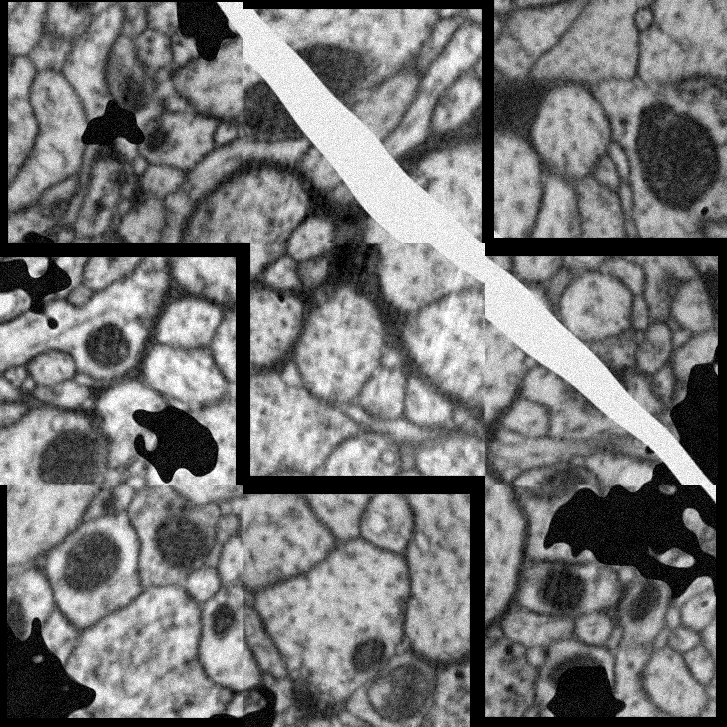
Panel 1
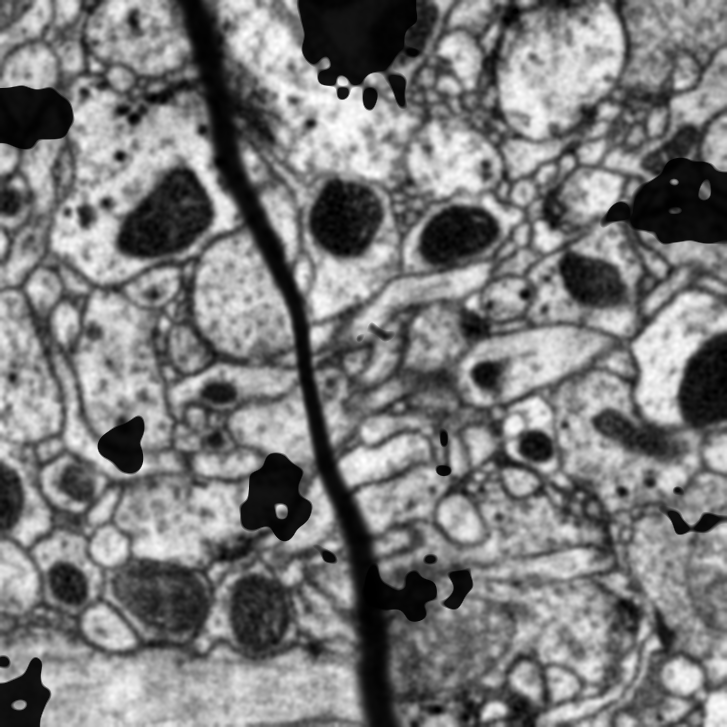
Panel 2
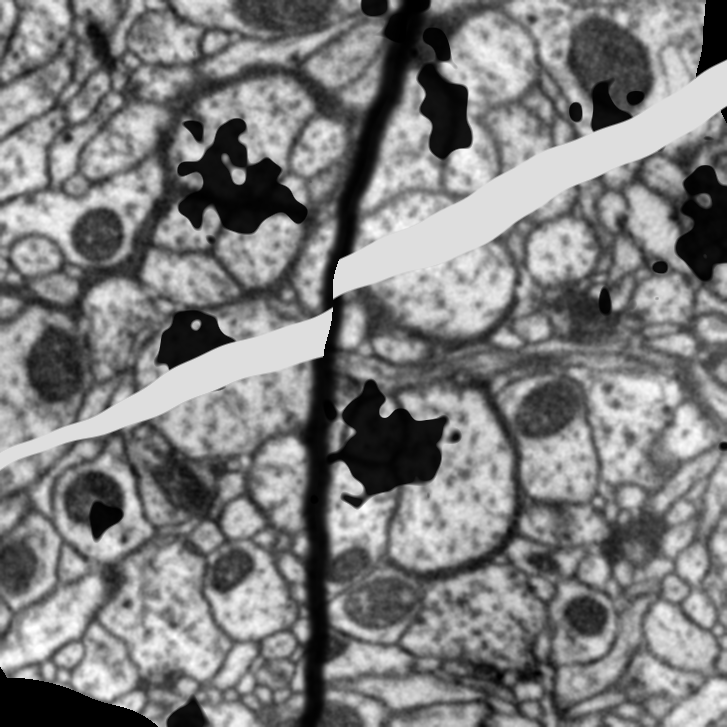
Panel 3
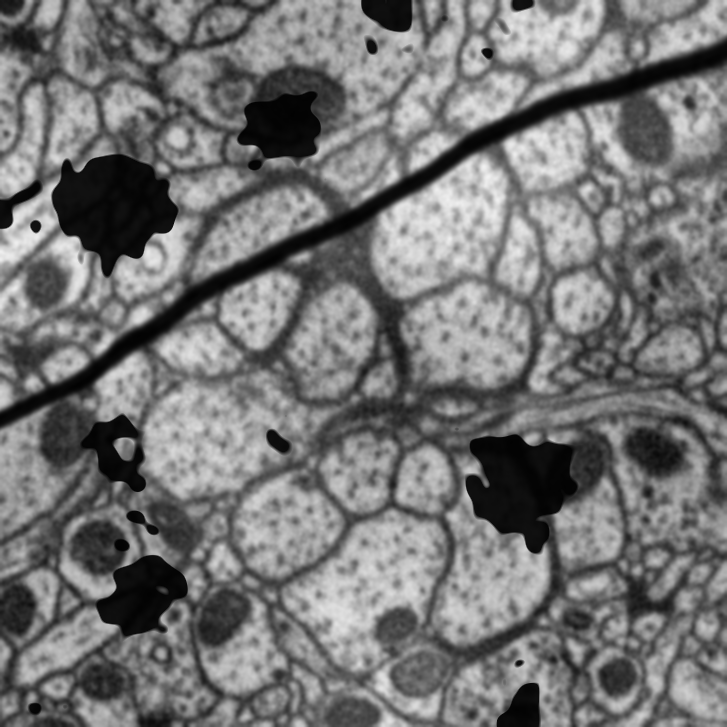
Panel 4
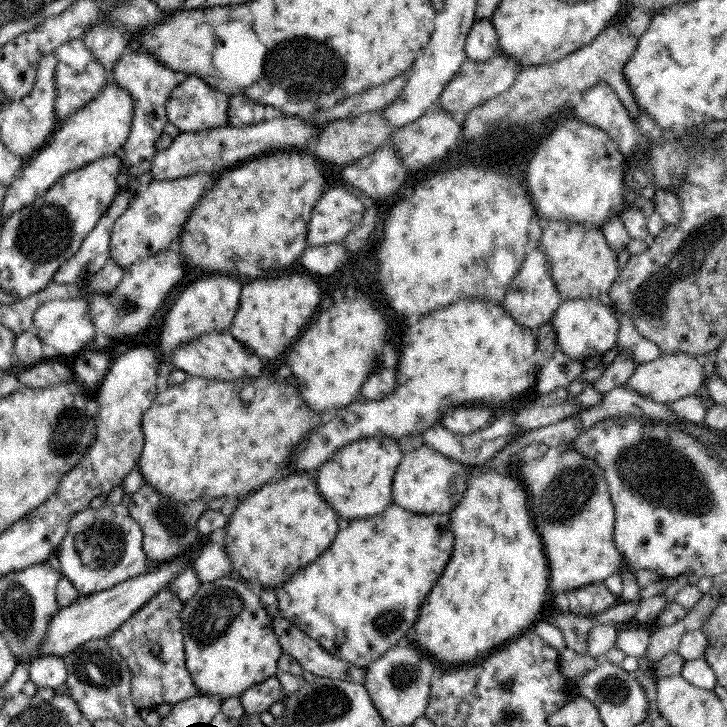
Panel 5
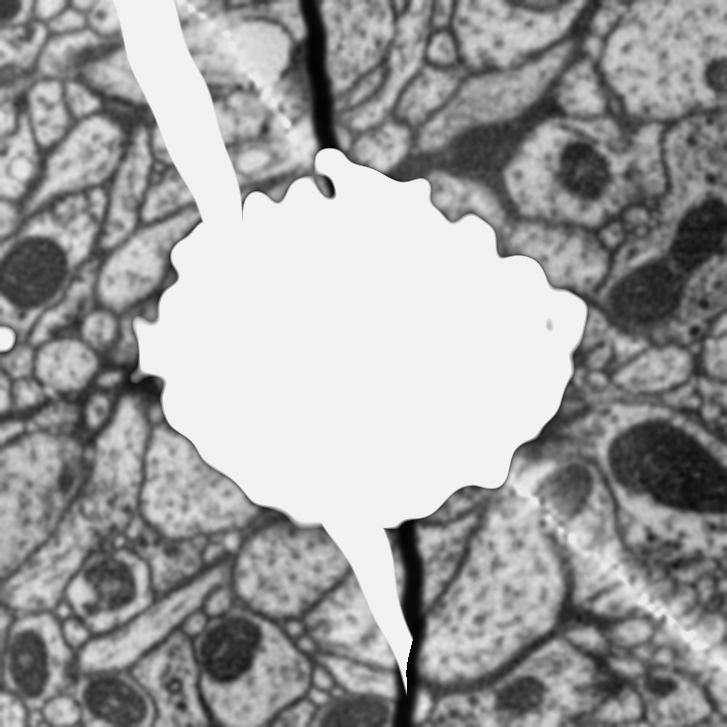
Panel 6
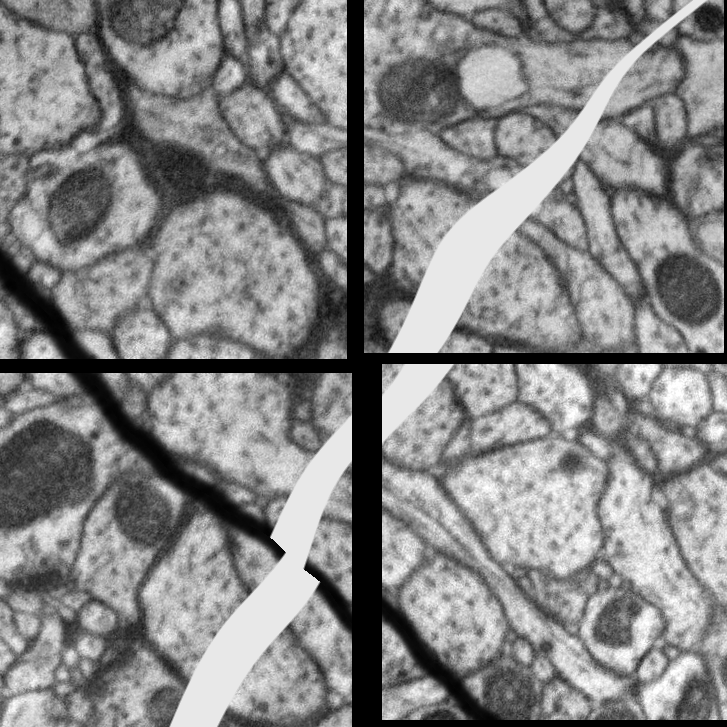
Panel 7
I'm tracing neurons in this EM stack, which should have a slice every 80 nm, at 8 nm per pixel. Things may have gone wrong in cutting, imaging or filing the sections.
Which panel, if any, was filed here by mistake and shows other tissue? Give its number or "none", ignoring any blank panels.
2

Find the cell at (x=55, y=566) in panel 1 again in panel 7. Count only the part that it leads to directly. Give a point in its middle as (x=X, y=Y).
(x=618, y=630)

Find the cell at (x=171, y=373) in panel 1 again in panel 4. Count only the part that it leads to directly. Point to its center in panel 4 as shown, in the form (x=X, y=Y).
(x=205, y=349)

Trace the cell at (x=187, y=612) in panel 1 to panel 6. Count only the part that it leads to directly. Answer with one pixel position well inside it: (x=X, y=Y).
(x=169, y=673)

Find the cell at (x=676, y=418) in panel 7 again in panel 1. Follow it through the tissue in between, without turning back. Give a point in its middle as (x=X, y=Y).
(x=55, y=367)

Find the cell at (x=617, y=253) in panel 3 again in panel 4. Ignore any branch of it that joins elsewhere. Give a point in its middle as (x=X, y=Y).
(x=638, y=334)

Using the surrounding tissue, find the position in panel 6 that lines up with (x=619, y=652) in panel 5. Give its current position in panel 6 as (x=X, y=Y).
(x=655, y=645)

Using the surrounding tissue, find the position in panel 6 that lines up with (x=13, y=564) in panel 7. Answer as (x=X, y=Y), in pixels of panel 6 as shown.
(x=690, y=548)

